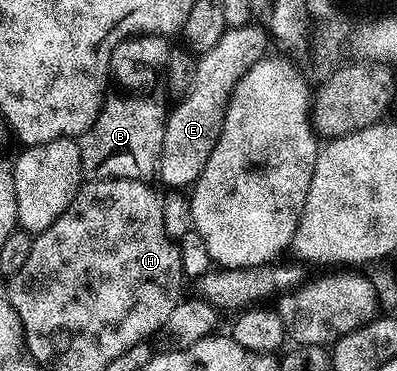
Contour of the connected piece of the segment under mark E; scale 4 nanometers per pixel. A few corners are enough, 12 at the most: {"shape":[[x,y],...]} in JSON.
{"shape":[[227,27],[169,109],[157,179],[189,189],[268,32]]}

